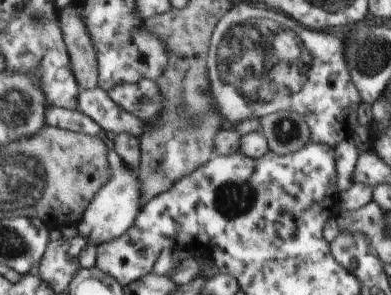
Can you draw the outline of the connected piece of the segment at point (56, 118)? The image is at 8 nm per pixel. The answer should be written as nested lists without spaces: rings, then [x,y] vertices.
[[[50,105],[45,111],[45,124],[62,129],[74,129],[74,132],[84,133],[90,137],[103,136],[101,127],[92,118],[80,113],[78,110],[65,109]]]

